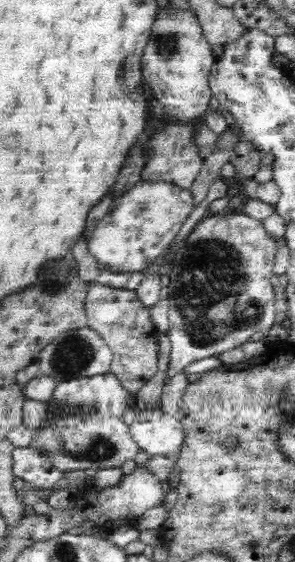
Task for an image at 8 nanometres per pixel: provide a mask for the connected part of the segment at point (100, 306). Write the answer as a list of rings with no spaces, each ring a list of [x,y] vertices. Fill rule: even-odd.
[[[94,281],[85,298],[87,324],[105,339],[113,356],[110,372],[118,379],[127,395],[134,400],[143,386],[157,374],[159,334],[151,320],[151,313],[141,304],[133,290],[115,290]]]

